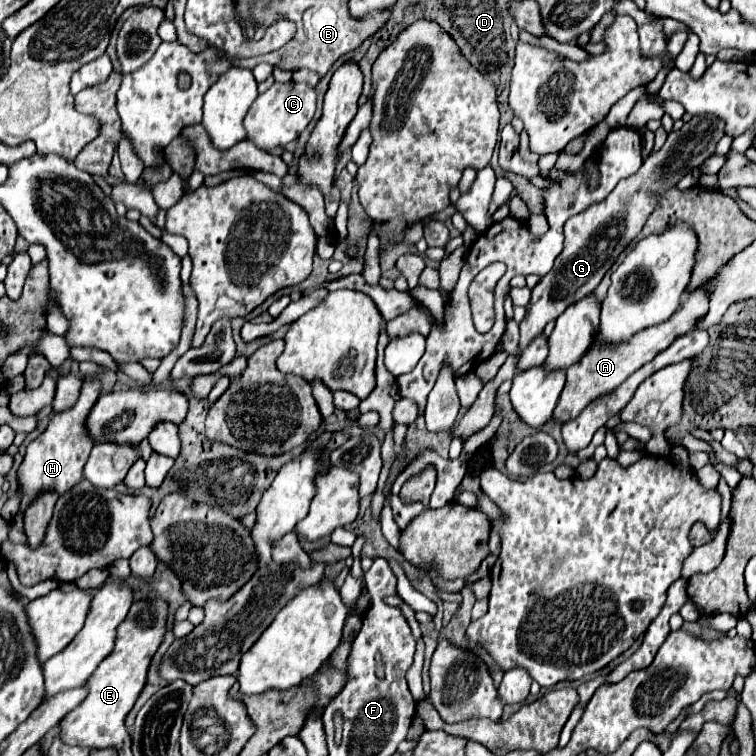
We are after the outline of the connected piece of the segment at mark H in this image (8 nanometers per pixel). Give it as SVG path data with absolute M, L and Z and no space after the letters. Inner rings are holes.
M84 379L82 381L82 389L80 389L80 397L74 403L74 407L62 411L62 413L54 413L50 417L48 427L44 429L44 433L40 433L26 449L26 457L18 469L18 481L22 487L22 503L20 507L26 509L26 505L42 491L46 489L54 489L56 493L62 495L62 491L68 491L70 487L74 487L80 479L82 479L82 469L84 463L92 451L94 441L88 435L86 429L86 419L88 413L92 411L94 403L100 397L100 379Z

